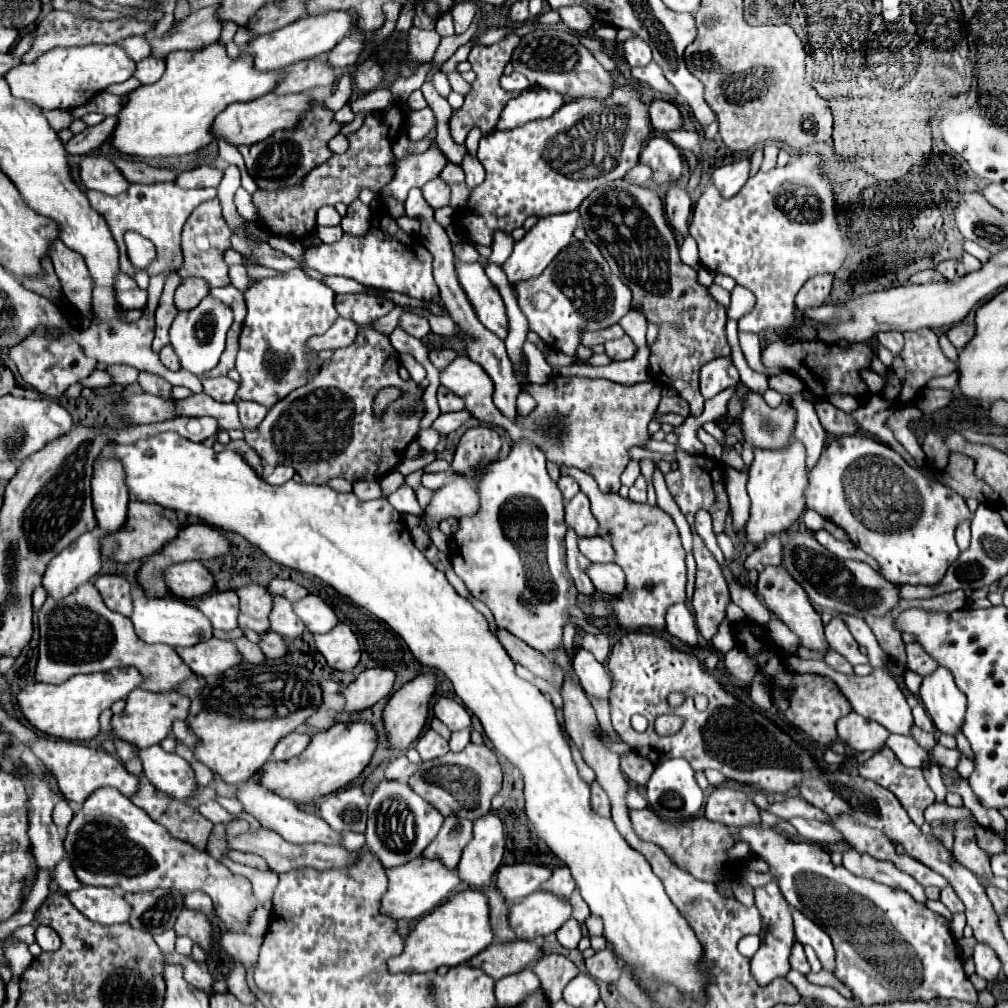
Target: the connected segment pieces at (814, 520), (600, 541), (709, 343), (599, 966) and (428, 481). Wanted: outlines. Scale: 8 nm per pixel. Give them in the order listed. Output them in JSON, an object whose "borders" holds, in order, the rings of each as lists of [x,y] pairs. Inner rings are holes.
{"borders":[[[[806,509],[804,511],[804,523],[806,523],[806,527],[808,529],[812,529],[812,531],[818,531],[818,529],[822,529],[822,525],[824,525],[824,519],[816,513],[816,511],[812,511],[812,509]]],[[[600,535],[580,539],[578,547],[592,563],[614,563],[614,547]]],[[[620,179],[616,183],[608,183],[606,187],[600,187],[598,191],[592,191],[582,201],[580,215],[582,215],[582,227],[588,233],[588,239],[594,241],[596,247],[602,251],[612,273],[618,275],[622,283],[628,283],[632,291],[632,309],[642,311],[650,323],[662,325],[658,339],[650,345],[650,369],[654,373],[654,379],[666,387],[674,387],[678,395],[688,401],[690,415],[698,417],[704,411],[704,397],[698,389],[700,367],[708,363],[710,359],[716,359],[720,355],[730,355],[730,347],[726,343],[726,331],[724,331],[726,307],[716,303],[706,293],[706,287],[696,283],[696,271],[680,261],[674,233],[670,225],[666,223],[664,207],[656,191],[636,187]],[[670,325],[688,325],[688,331],[676,333]]],[[[606,947],[604,951],[598,951],[594,957],[586,959],[586,969],[594,979],[604,981],[604,983],[616,983],[622,973],[622,967],[618,967],[618,963],[614,963],[614,955],[610,955],[610,947]]],[[[450,469],[450,471],[442,471],[442,473],[424,473],[422,485],[428,487],[428,489],[438,489],[438,487],[444,485],[446,477],[450,477],[453,473],[454,471],[452,471],[452,469]]]]}

